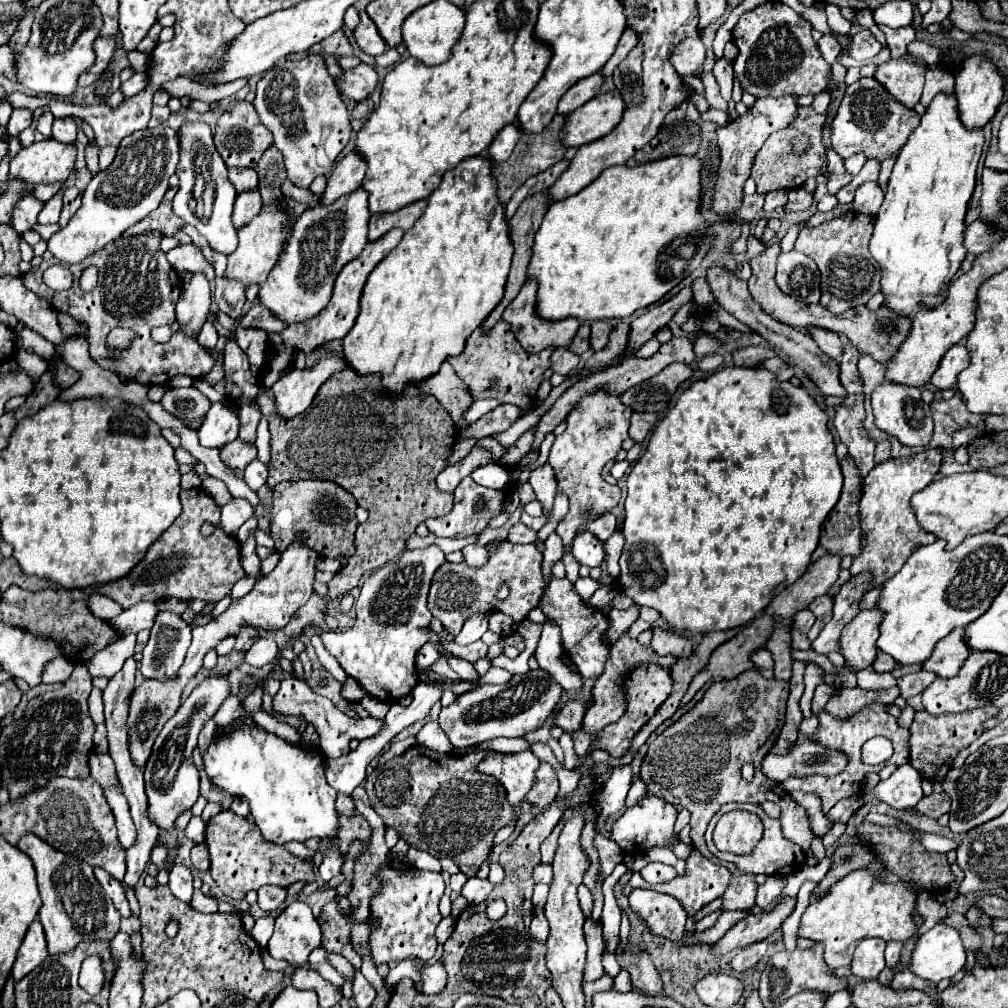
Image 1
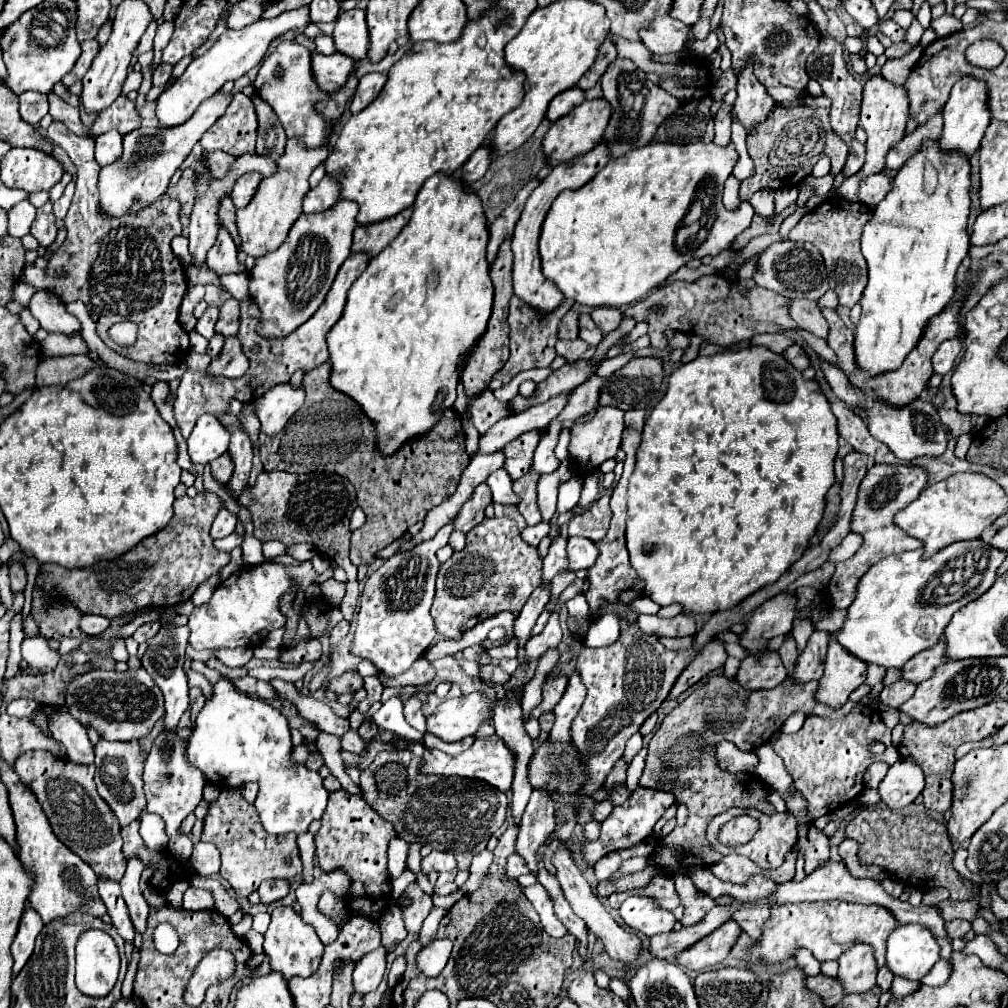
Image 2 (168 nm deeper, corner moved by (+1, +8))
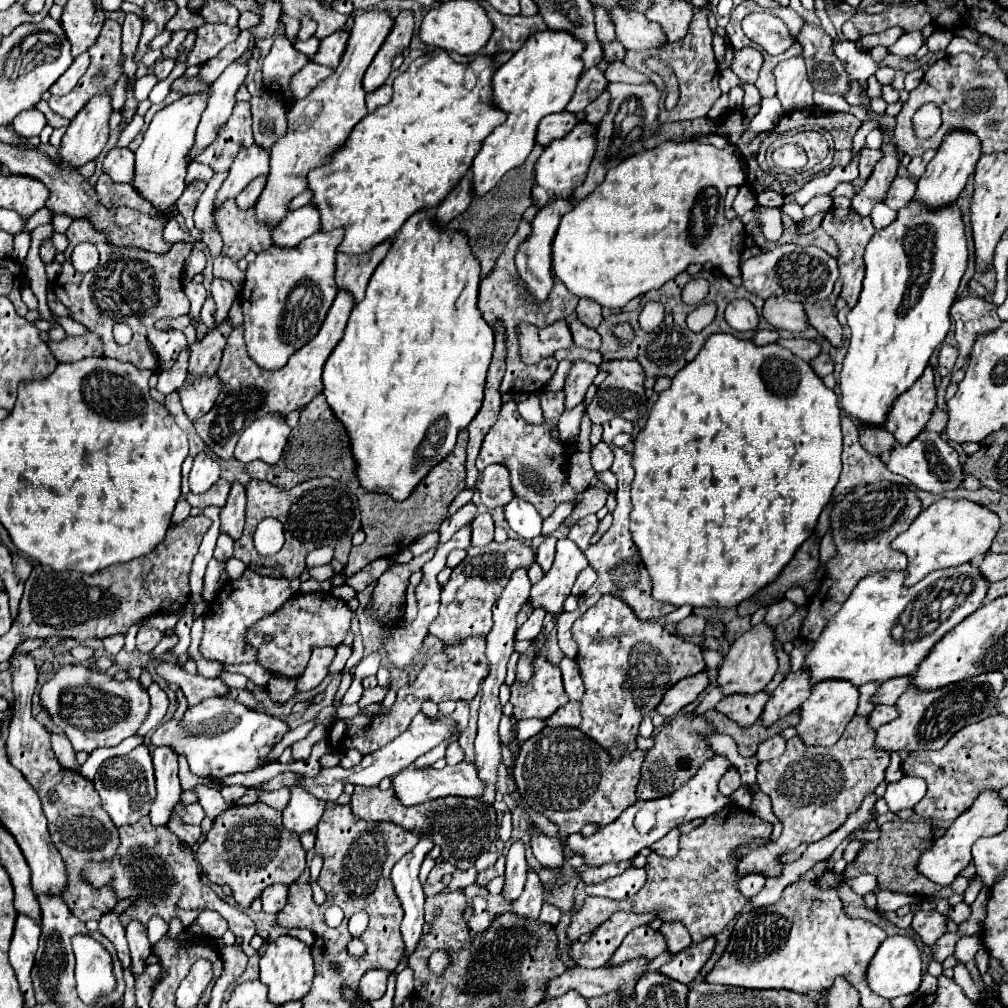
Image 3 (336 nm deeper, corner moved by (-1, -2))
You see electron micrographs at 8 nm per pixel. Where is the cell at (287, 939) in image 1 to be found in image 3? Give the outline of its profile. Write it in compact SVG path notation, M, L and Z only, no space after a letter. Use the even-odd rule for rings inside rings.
M281 934L277 940L273 940L265 946L265 952L261 954L259 970L261 970L261 982L269 986L269 1000L273 1004L281 1006L289 1000L301 1000L309 992L311 980L315 974L311 948L307 944L303 944L299 938Z

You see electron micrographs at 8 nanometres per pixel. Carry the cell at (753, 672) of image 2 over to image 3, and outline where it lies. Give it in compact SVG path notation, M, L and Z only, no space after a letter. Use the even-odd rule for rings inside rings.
M757 692L757 694L731 694L725 696L715 708L723 714L727 714L731 720L737 720L737 724L753 724L753 720L759 720L767 700L771 698L769 692Z

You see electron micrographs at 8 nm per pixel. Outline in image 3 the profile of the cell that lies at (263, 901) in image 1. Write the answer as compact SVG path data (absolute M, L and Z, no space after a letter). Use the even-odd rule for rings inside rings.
M273 884L269 888L265 888L265 892L261 894L263 900L263 912L271 912L277 914L285 908L289 898L289 886L287 884Z

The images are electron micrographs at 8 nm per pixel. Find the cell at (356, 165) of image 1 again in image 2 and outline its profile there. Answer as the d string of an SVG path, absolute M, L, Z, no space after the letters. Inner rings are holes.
M325 176L319 186L311 188L303 198L303 214L315 214L331 208L339 200L339 184Z

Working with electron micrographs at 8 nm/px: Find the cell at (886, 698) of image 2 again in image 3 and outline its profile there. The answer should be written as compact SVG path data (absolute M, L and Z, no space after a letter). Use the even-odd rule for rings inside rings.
M879 704L869 716L867 716L867 720L869 720L869 726L873 728L873 730L877 730L881 724L887 724L887 722L891 722L891 720L895 720L899 716L899 710L897 710L897 706L887 706L887 704Z

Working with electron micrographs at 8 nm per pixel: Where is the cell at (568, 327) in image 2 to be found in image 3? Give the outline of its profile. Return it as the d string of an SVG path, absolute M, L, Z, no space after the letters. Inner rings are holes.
M557 320L557 324L537 328L529 324L521 324L519 328L519 342L521 342L521 360L525 364L535 364L541 358L553 356L561 348L573 346L573 336L565 320Z

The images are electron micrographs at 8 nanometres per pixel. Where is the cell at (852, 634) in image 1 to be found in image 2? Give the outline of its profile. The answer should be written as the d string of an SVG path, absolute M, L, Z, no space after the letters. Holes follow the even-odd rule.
M835 634L829 636L825 672L819 680L815 702L839 710L849 700L849 694L865 682L867 666L865 662L843 650L843 646L833 636Z

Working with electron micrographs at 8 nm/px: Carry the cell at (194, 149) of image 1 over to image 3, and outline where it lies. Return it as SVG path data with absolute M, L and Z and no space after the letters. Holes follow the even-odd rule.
M213 278L213 282L211 282L211 296L213 296L215 304L217 304L215 320L219 324L219 322L223 322L227 318L227 312L229 312L233 300L235 300L235 288L225 278Z

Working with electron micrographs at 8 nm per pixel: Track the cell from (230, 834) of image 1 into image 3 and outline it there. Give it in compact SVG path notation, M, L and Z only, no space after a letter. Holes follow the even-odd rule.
M263 802L231 806L221 812L207 840L199 846L197 860L211 882L231 886L233 898L241 908L249 908L271 884L293 884L305 870L305 850L301 848L299 836L285 832L281 828L281 812Z

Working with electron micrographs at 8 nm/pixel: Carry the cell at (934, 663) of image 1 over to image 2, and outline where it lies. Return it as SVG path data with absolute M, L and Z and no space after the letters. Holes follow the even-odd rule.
M941 640L931 650L923 650L923 654L917 654L901 668L901 680L907 680L911 684L919 684L925 678L933 674L933 670L945 662L945 642Z

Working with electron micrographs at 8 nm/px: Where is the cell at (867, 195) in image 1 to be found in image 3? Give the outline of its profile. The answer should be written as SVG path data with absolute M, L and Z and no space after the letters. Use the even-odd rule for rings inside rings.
M897 176L893 180L893 184L889 186L889 190L887 190L887 194L883 198L883 204L887 204L893 210L899 210L899 208L903 208L913 198L915 190L917 190L917 184L913 180Z

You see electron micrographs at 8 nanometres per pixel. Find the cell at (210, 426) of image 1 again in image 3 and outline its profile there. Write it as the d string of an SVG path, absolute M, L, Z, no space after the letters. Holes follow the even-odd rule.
M199 452L193 460L193 468L189 472L189 486L193 494L201 494L209 490L221 474L221 460L207 458L207 452Z

